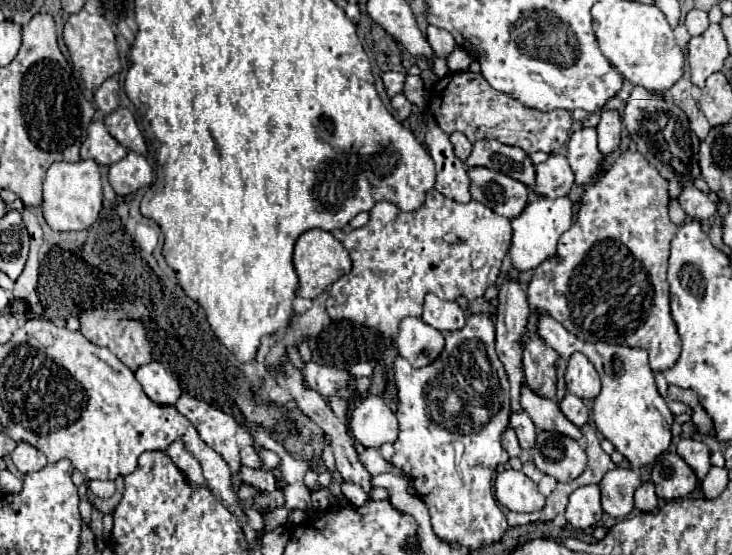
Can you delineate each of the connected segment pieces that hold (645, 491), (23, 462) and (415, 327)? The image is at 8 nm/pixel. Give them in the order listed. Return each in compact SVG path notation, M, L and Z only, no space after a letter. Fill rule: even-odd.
M644 482L634 496L634 504L640 512L652 512L658 506L658 496L654 494L654 484L652 482Z
M20 442L10 456L12 456L12 462L16 464L16 468L18 468L22 474L38 472L38 470L42 470L42 468L48 464L46 456L44 456L40 450L36 450L34 446L26 444L26 442Z
M404 318L400 322L396 346L402 358L406 358L414 368L420 368L438 358L444 348L444 336L420 318Z

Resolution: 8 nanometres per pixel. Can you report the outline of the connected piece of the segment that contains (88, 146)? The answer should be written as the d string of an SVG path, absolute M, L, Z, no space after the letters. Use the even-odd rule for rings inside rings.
M96 120L88 126L88 136L82 144L82 160L86 158L92 158L96 160L98 164L106 164L106 166L112 166L116 164L118 160L122 160L124 156L128 154L126 148L122 148L106 130L104 122L102 120Z

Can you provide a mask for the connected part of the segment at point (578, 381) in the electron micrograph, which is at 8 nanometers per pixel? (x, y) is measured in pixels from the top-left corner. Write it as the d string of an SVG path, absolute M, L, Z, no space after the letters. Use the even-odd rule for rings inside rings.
M574 352L574 356L568 360L566 390L582 400L592 400L600 392L600 376L592 362L580 352Z

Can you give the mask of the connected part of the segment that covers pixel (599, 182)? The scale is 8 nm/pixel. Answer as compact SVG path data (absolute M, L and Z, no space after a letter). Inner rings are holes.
M580 128L576 130L568 144L568 162L576 176L576 184L584 188L584 196L580 202L578 218L558 240L556 256L542 262L532 276L528 286L528 326L526 334L520 338L520 346L524 346L538 332L540 314L550 314L556 322L560 322L570 334L578 336L584 342L606 342L606 344L624 344L632 348L642 348L650 356L650 368L654 372L664 372L672 368L680 358L680 336L676 332L674 320L670 316L668 304L668 254L670 240L676 236L678 226L668 218L668 180L664 180L656 168L648 164L648 160L636 150L622 152L612 166L606 170L604 156L598 150L596 130ZM552 272L552 282L544 280L544 274Z

